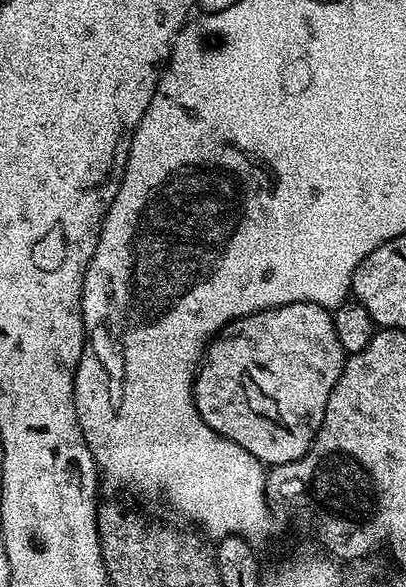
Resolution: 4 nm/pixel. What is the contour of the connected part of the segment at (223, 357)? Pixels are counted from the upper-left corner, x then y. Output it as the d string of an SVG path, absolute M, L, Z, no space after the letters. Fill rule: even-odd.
M297 302L287 306L277 306L271 310L261 310L243 318L237 318L235 322L229 322L226 329L207 345L206 353L194 376L194 403L204 424L208 424L208 428L212 428L216 432L220 432L220 436L240 444L240 448L244 448L244 452L252 452L252 456L256 456L256 460L260 460L267 467L288 464L292 460L300 460L304 456L304 452L308 452L308 448L324 420L324 412L328 408L328 396L332 396L332 388L336 384L336 380L340 380L347 357L346 350L340 344L339 337L336 336L334 315L324 307L311 302Z

